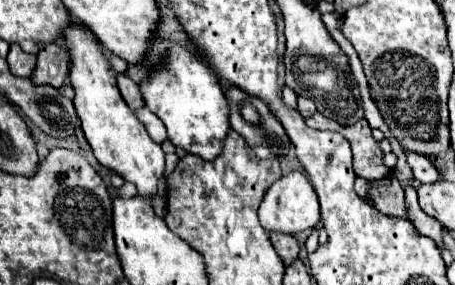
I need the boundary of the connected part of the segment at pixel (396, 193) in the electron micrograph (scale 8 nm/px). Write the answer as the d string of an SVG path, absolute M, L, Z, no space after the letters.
M389 174L379 182L369 184L369 200L377 210L381 210L387 216L407 218L403 188L393 174Z

